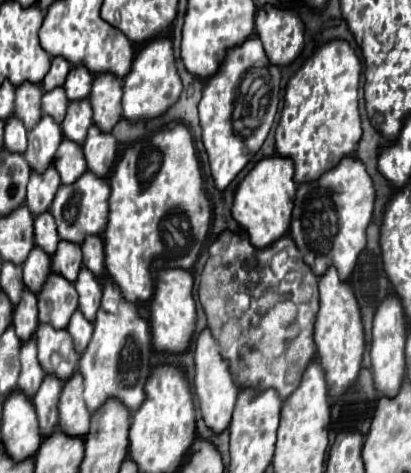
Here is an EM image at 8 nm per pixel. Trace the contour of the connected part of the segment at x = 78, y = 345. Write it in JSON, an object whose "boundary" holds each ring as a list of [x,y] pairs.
{"boundary":[[[76,310],[66,330],[68,330],[68,332],[70,332],[70,336],[72,336],[74,350],[76,350],[78,354],[82,354],[82,352],[86,350],[86,346],[88,346],[90,338],[92,338],[92,330],[94,330],[94,328],[92,328],[92,324],[84,318],[84,314],[82,314],[80,310]]]}

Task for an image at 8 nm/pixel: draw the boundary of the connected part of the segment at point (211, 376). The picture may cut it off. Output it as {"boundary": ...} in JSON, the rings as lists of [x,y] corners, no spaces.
{"boundary":[[[206,328],[198,340],[196,340],[196,348],[194,348],[194,362],[196,362],[196,376],[194,376],[194,390],[196,390],[196,398],[200,402],[200,412],[204,418],[204,424],[214,432],[214,434],[222,434],[232,420],[232,412],[234,412],[234,404],[238,398],[238,390],[234,386],[230,368],[226,366],[226,360],[220,356],[218,344],[214,342],[210,330]]]}

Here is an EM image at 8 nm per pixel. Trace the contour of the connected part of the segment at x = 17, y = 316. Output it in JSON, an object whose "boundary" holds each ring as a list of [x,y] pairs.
{"boundary":[[[24,290],[22,302],[14,310],[14,330],[20,338],[20,342],[28,342],[38,328],[38,308],[36,308],[36,296],[30,294],[30,290]]]}

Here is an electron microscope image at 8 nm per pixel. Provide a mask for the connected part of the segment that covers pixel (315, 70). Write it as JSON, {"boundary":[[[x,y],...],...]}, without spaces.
{"boundary":[[[332,40],[318,48],[290,78],[284,94],[284,110],[276,128],[276,152],[278,156],[294,160],[294,180],[298,184],[318,180],[324,172],[332,170],[344,156],[352,156],[356,152],[358,140],[362,136],[358,94],[362,70],[363,64],[356,52],[350,48],[350,44],[344,40]]]}

